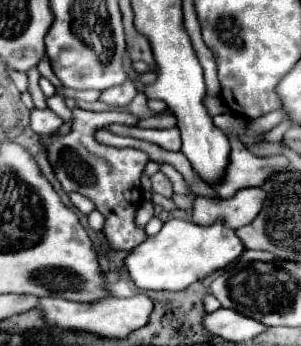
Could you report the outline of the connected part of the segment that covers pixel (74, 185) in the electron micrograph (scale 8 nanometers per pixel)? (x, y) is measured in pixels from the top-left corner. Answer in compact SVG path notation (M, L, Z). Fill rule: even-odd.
M74 108L72 112L74 124L72 132L66 136L56 138L42 138L42 148L48 154L48 160L56 172L58 182L66 192L78 192L86 198L90 198L96 206L96 210L104 216L104 228L102 234L106 236L112 250L126 250L130 252L140 242L146 240L144 228L140 228L134 218L142 204L142 186L140 186L140 174L150 160L146 152L136 148L114 148L98 142L94 138L94 132L102 124L136 124L136 118L128 112L86 112L80 108Z

